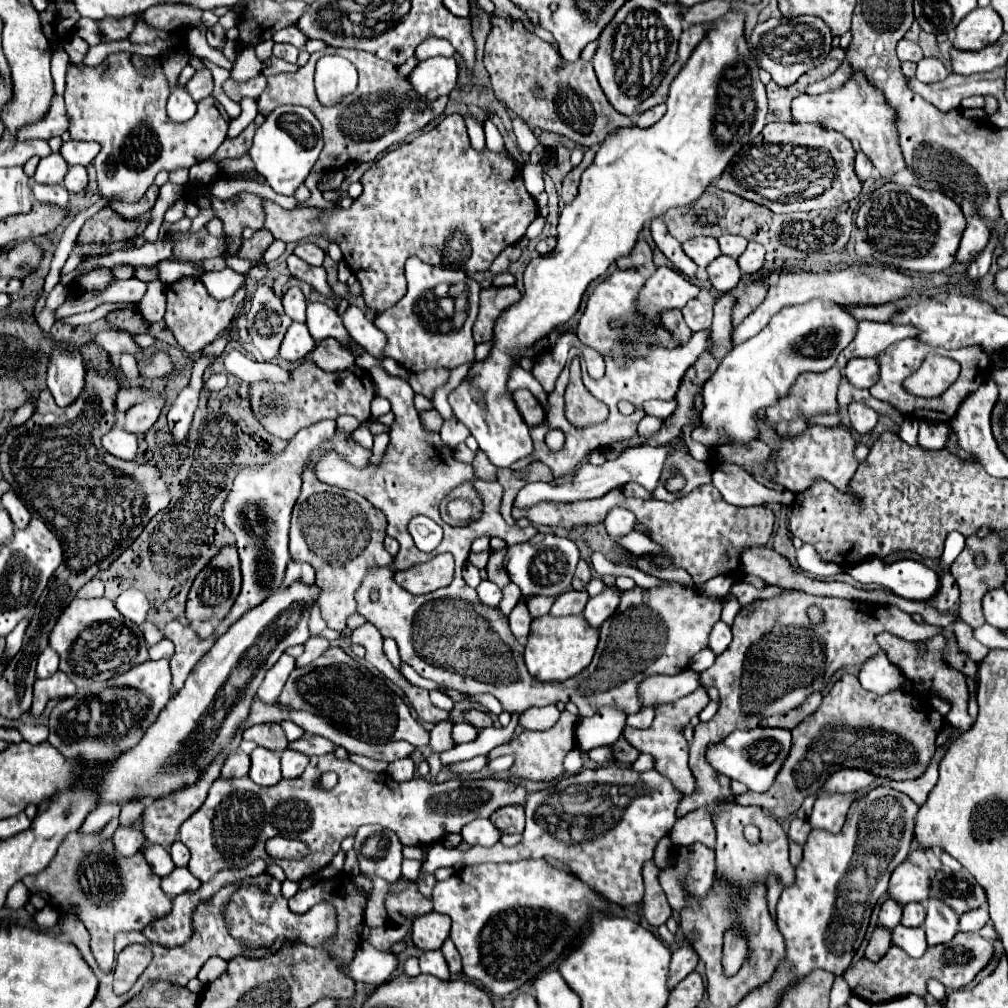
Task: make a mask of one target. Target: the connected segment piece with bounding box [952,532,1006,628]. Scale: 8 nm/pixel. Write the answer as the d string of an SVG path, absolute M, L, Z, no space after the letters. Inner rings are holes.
M990 532L984 540L978 540L976 534L968 536L966 548L962 550L962 554L952 564L952 576L954 576L954 580L958 582L958 588L960 588L960 618L966 620L966 624L972 626L972 628L980 628L984 624L982 606L980 606L984 594L1006 582L1006 568L1002 564L1002 544L1004 544L1004 540L1000 540L996 536L996 532ZM976 554L982 554L986 558L986 562L982 566L974 564Z

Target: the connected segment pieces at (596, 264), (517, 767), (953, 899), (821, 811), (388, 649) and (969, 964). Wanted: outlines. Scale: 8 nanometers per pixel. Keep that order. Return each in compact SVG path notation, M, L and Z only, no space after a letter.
M730 8L724 18L718 18L710 24L706 38L696 46L688 62L682 66L678 76L670 82L668 100L666 100L666 114L650 128L620 128L610 134L600 150L596 152L594 162L584 170L580 192L578 196L564 206L558 224L558 244L556 248L546 254L544 258L534 258L526 272L524 272L524 286L526 292L522 300L498 318L494 330L494 348L488 360L474 362L468 378L462 386L450 394L450 406L460 422L464 422L470 434L476 438L478 446L490 462L498 468L508 468L518 458L524 458L532 452L532 438L528 434L528 426L522 420L512 394L506 390L506 380L510 368L520 362L520 352L528 346L538 342L540 338L548 336L552 328L568 322L582 300L584 290L588 284L606 274L608 266L632 252L636 238L646 222L652 218L662 216L672 206L686 206L700 198L700 194L726 170L730 160L750 144L766 126L766 112L768 112L768 98L764 84L758 76L758 62L750 54L748 42L744 38L744 12Z
M562 712L560 720L544 732L532 732L532 730L524 730L518 738L514 738L512 742L498 746L490 752L490 758L502 756L502 754L512 754L516 756L514 766L510 768L510 774L514 778L526 778L526 780L536 780L536 782L552 782L554 778L562 776L564 772L564 756L576 748L576 738L574 738L574 726L578 722L578 716L572 716L570 712Z
M966 870L950 876L938 872L932 878L930 892L936 894L936 898L940 898L942 902L946 902L958 916L986 904L984 888Z
M822 794L814 802L812 814L808 818L810 826L828 830L832 834L840 832L846 822L846 814L848 814L848 808L852 802L854 802L854 798L850 794L834 794L834 796Z
M384 640L384 654L386 654L386 658L392 662L392 666L396 668L396 670L400 670L400 664L402 664L402 660L400 660L400 656L398 656L398 648L396 648L396 642L394 640Z
M958 932L950 942L938 944L926 950L922 958L910 958L902 948L892 946L884 958L878 962L870 962L868 958L858 960L844 972L844 980L848 982L850 990L854 996L878 1004L878 1002L888 1002L892 998L908 996L908 994L926 994L926 982L930 978L940 980L946 988L964 988L970 984L976 974L988 966L988 962L994 958L994 946L990 940L978 936L978 934L968 934L968 932Z

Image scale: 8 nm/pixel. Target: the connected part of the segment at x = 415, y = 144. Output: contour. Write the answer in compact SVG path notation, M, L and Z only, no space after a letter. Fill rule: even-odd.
M450 114L438 122L428 132L418 138L386 152L378 162L374 162L360 178L362 194L352 202L348 210L344 208L296 208L284 210L278 204L266 200L266 224L264 228L272 232L276 240L300 242L310 236L326 236L336 242L342 250L343 260L356 274L362 284L362 294L366 304L380 312L398 302L406 294L404 262L408 256L418 256L426 264L442 266L442 250L446 250L446 266L462 266L464 272L488 270L492 260L512 244L518 244L526 228L538 216L536 200L528 194L522 178L522 170L514 164L510 152L492 152L488 148L474 150L470 146L464 118L460 114Z

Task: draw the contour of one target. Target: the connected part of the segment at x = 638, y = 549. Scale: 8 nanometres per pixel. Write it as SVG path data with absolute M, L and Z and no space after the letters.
M632 532L632 536L624 536L624 538L620 540L620 546L626 548L628 552L632 552L632 554L638 554L638 556L644 556L644 554L652 554L652 556L654 556L654 552L656 552L656 556L658 556L658 554L664 556L662 546L656 546L650 538L646 538L646 536L640 534L640 532Z

